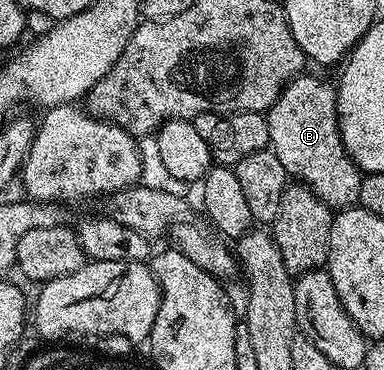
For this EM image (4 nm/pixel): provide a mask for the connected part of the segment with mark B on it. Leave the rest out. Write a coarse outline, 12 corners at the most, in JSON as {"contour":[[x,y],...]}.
{"contour":[[309,73],[265,112],[269,150],[331,209],[357,204],[338,93]]}

